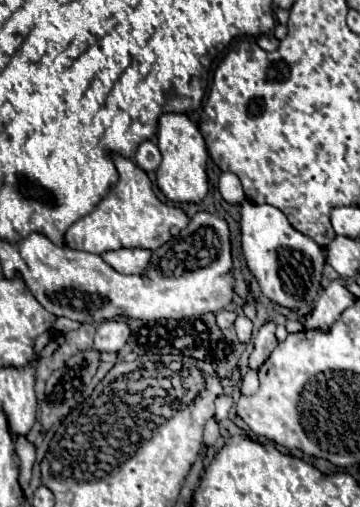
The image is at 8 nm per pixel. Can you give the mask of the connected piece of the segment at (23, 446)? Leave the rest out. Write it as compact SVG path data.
M20 436L20 438L16 440L16 452L18 452L18 456L20 456L20 462L22 462L22 464L30 464L30 468L32 468L36 450L34 450L34 444L28 442L26 436Z

